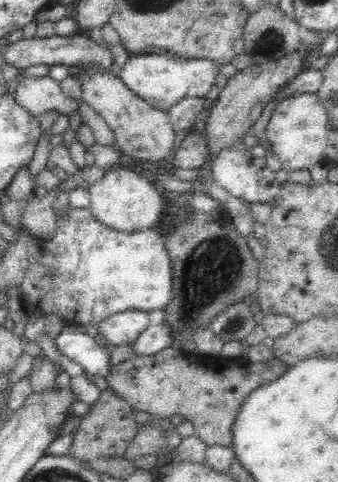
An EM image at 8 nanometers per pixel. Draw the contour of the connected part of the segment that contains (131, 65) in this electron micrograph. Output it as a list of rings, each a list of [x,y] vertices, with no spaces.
[[[144,52],[131,54],[121,68],[119,77],[130,91],[146,100],[150,106],[167,112],[182,98],[205,98],[219,72],[220,65],[207,58],[187,59],[173,53]]]

